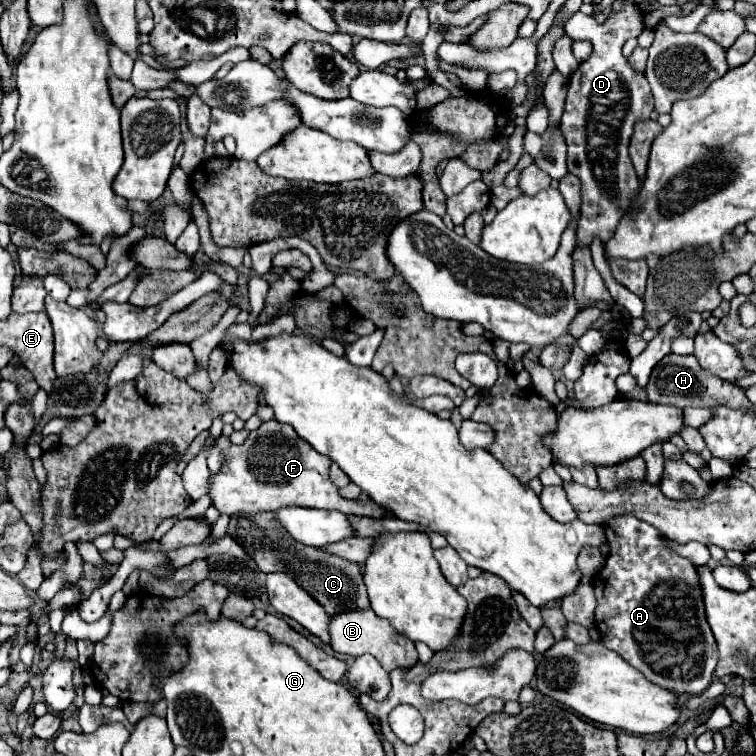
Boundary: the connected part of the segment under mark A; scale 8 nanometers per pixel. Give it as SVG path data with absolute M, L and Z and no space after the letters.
M618 515L608 521L608 543L612 547L599 582L593 582L596 596L596 627L602 643L636 667L652 683L674 693L702 693L710 681L718 661L718 649L710 625L704 617L704 603L700 597L700 583L696 581L694 563L668 551L662 535L648 523L634 515Z

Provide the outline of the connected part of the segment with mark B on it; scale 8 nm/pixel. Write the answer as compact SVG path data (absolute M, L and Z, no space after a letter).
M346 609L340 611L336 615L330 617L330 645L336 653L342 655L364 655L364 653L372 653L386 671L392 671L394 667L408 667L414 665L418 661L416 655L416 647L414 643L404 637L402 633L398 633L388 619L378 617L372 609Z

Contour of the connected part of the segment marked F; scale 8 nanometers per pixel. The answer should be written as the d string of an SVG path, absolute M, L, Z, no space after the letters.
M270 419L264 421L258 429L250 431L242 445L234 445L230 437L220 435L216 447L224 455L224 465L218 473L210 473L208 495L212 497L212 505L220 513L236 515L272 511L284 505L302 505L314 509L334 509L344 515L364 515L380 519L386 511L370 499L342 499L336 485L332 485L332 481L328 479L328 467L332 461L316 453L316 449L300 439L290 425L280 425L278 421Z

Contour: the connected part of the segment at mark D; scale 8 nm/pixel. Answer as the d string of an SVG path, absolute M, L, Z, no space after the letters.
M624 5L624 9L606 23L598 23L594 17L576 11L564 29L574 39L588 39L594 45L590 59L580 63L570 77L560 123L568 145L568 171L582 179L582 217L578 221L576 243L590 245L590 239L596 235L602 241L612 235L624 209L630 205L632 193L640 187L640 179L628 155L628 143L634 123L650 117L654 101L646 77L636 73L622 55L622 45L632 37L637 38L644 29L644 11L636 5Z

